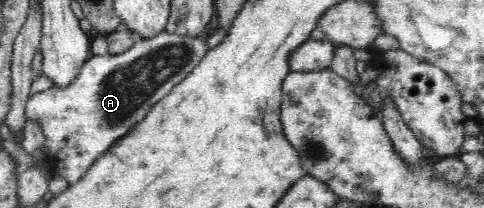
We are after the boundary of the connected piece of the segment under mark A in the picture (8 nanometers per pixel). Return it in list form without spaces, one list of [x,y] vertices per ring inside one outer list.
[[[168,33],[139,40],[120,55],[92,56],[71,86],[34,93],[26,103],[25,116],[41,124],[46,135],[53,171],[69,185],[85,175],[93,161],[127,135],[179,81],[208,53],[207,41]]]

